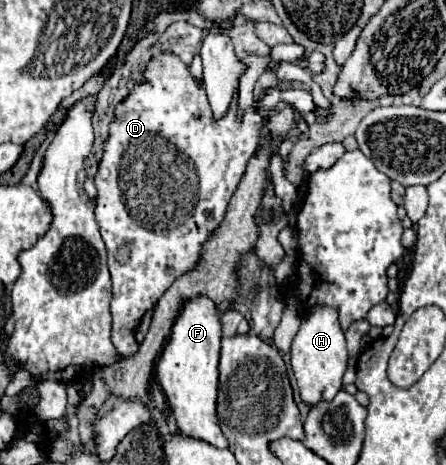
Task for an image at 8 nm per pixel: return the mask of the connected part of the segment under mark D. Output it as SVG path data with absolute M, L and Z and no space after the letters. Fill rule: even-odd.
M165 50L147 62L143 80L137 82L127 98L115 108L115 118L109 124L109 136L103 144L103 158L95 174L95 186L99 190L95 218L107 246L107 266L113 282L111 338L119 360L131 358L139 352L143 342L139 334L141 320L145 336L153 310L171 282L197 268L203 242L221 226L227 204L245 174L247 160L259 144L263 118L253 108L247 108L243 116L239 116L237 100L239 96L235 94L227 114L217 120L207 102L203 80L193 78L187 64L177 54ZM121 244L131 246L131 260L127 264L115 260L115 250Z

